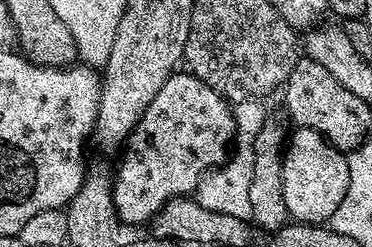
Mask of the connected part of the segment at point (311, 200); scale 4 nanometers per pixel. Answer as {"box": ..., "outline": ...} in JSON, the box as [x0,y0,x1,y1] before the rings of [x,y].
{"box":[283,126,348,224],"outline":[[[302,126],[288,135],[283,155],[283,200],[294,222],[325,224],[343,201],[348,188],[348,160],[319,132]]]}

